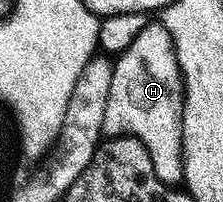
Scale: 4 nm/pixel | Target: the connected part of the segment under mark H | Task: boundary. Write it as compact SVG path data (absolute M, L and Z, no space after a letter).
M161 23L144 24L137 36L133 37L126 49L118 54L119 58L114 58L113 68L111 71L111 82L109 83L109 99L105 103L105 119L103 120L103 132L107 135L126 135L135 137L147 148L149 155L153 159L153 171L157 171L157 179L164 181L166 185L175 185L183 180L183 132L179 126L183 120L183 83L179 75L179 64L175 58L175 44L169 35L169 31Z

